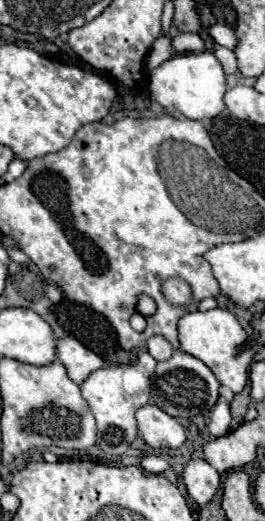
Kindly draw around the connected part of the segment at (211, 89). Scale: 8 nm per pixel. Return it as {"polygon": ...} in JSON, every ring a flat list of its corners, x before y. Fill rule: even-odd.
{"polygon":[[181,52,173,54,167,62,163,62,159,68,149,72,147,82,147,96,151,102,165,108,169,114,183,114,191,120,203,120,203,118,215,118,223,112,223,94,225,94,225,74,219,64,219,60,213,56,213,52]]}

